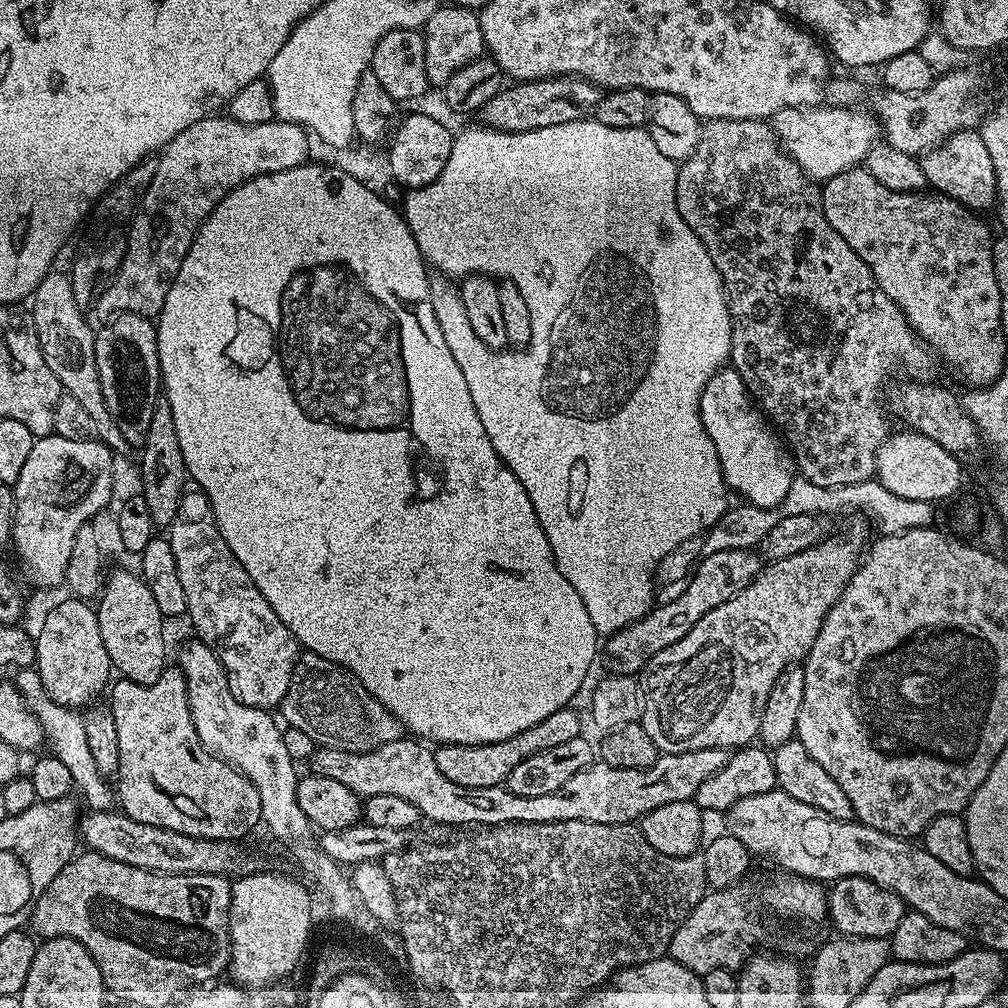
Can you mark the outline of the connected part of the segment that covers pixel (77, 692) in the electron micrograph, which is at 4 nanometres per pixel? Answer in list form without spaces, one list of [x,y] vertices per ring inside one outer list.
[[[67,599],[58,601],[45,614],[40,624],[40,633],[35,633],[34,670],[40,675],[44,695],[62,706],[80,710],[91,705],[104,687],[104,691],[109,687],[108,675],[113,675],[114,669],[98,630],[95,607],[87,600]]]

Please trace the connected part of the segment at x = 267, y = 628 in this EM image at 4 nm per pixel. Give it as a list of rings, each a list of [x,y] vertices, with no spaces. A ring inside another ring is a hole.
[[[191,478],[184,484],[182,502],[178,502],[178,514],[174,514],[167,539],[174,550],[174,562],[178,562],[178,578],[186,593],[187,619],[192,619],[192,624],[196,627],[195,635],[214,650],[214,654],[228,671],[228,681],[230,690],[234,690],[234,698],[251,708],[279,709],[288,693],[292,671],[302,655],[302,649],[294,634],[286,630],[282,618],[274,614],[274,606],[270,606],[258,586],[254,586],[242,562],[238,562],[230,546],[226,546],[212,513],[210,498],[206,498],[202,486],[198,486],[198,482]]]

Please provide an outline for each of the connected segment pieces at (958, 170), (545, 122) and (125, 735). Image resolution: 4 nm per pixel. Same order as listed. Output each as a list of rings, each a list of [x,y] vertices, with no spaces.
[[[967,128],[945,138],[944,143],[930,149],[919,157],[922,174],[926,174],[928,188],[939,195],[948,196],[977,214],[987,213],[988,207],[996,204],[996,179],[994,161],[986,151],[979,131]]]
[[[553,76],[550,80],[525,80],[513,83],[500,89],[486,106],[480,109],[478,116],[482,118],[483,127],[502,130],[503,132],[525,132],[526,130],[542,130],[542,126],[562,126],[562,122],[583,122],[595,113],[602,95],[602,89],[581,76]]]
[[[165,667],[158,682],[153,684],[139,684],[123,678],[117,681],[110,688],[110,709],[114,730],[118,730],[119,749],[114,788],[124,815],[134,818],[134,822],[146,822],[146,826],[160,826],[166,830],[176,830],[178,834],[201,836],[207,840],[240,842],[245,839],[243,836],[255,830],[256,824],[258,828],[261,823],[258,790],[254,790],[254,782],[250,782],[250,778],[204,749],[204,743],[198,738],[198,730],[194,730],[186,682],[179,667]]]

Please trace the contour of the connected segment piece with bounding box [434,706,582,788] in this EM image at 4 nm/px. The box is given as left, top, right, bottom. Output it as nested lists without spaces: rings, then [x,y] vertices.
[[[575,707],[554,710],[554,714],[542,718],[530,730],[522,730],[522,734],[514,734],[514,738],[506,738],[502,742],[489,744],[442,744],[434,751],[434,762],[439,772],[454,786],[470,786],[471,788],[498,788],[507,781],[510,770],[526,762],[533,754],[542,754],[542,750],[550,750],[550,746],[558,746],[561,742],[570,742],[570,738],[582,735],[580,716]]]

